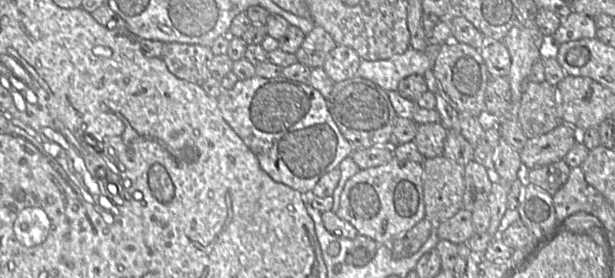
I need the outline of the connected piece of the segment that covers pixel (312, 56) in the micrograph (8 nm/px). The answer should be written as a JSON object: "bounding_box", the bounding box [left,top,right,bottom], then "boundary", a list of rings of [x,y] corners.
{"bounding_box":[295,25,336,69],"boundary":[[[315,25],[295,55],[299,63],[310,69],[323,67],[327,55],[336,46],[332,36],[322,27]]]}

